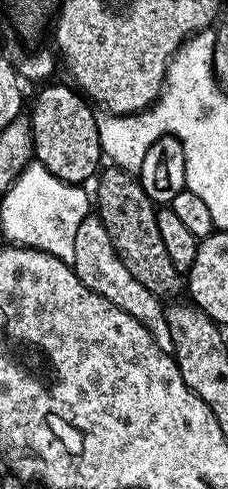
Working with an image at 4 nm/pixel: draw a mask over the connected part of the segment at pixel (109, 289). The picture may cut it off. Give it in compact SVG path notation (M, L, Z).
M96 214L88 215L75 233L75 261L71 266L79 277L79 281L83 281L83 285L87 285L87 289L107 297L107 301L111 301L111 305L115 305L119 309L123 309L123 313L135 317L135 321L139 321L145 326L147 333L151 333L151 337L159 345L159 349L172 352L171 329L167 329L167 317L162 300L153 295L151 289L143 289L143 285L139 285L139 281L135 281L135 277L131 277L131 273L127 273L127 265L123 265L123 261L119 261L111 237L107 233L103 221L97 218Z

